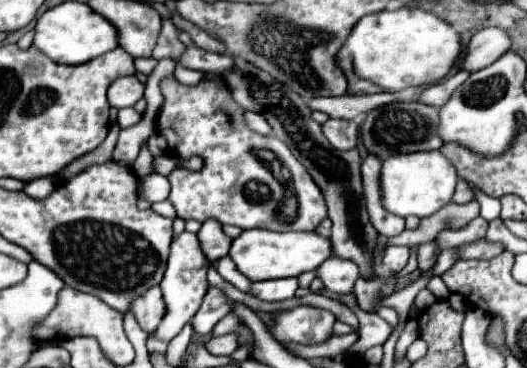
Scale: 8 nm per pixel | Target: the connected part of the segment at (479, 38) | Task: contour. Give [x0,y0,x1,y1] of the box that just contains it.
[460,27,510,73]

